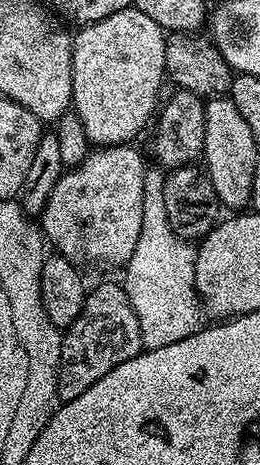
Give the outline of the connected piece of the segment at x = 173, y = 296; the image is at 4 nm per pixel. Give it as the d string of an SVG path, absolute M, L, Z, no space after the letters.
M145 188L142 231L138 235L134 255L126 266L128 274L122 278L130 307L134 307L134 315L138 315L145 350L178 343L196 332L201 324L202 306L196 291L196 251L197 246L193 242L182 240L170 227L163 188Z

